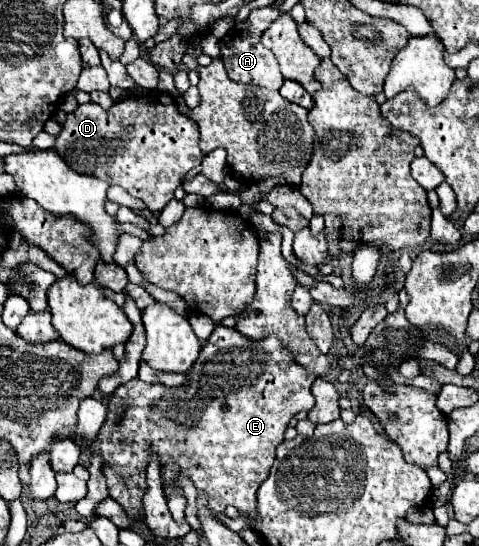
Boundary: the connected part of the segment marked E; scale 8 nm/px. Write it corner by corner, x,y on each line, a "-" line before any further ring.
216,326
210,334
194,368
190,368
186,376
188,384
178,388
146,384
134,378
112,394
108,418
96,442
90,446
92,452
102,454
108,462
104,472
110,498
114,498
130,518
138,520
142,494
146,492
144,476
148,454
158,452
160,464
166,464
168,458
176,458
180,474
188,476
198,490
208,494
214,512
224,512
224,508
232,504
240,512
256,516
256,490
270,474
276,446
284,440
290,418
296,412
309,412
314,408
314,396
310,394
314,376
294,364
290,352
282,352
274,336
254,344
238,336
234,328
222,326

